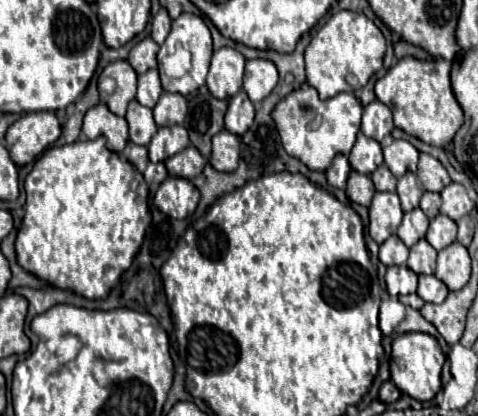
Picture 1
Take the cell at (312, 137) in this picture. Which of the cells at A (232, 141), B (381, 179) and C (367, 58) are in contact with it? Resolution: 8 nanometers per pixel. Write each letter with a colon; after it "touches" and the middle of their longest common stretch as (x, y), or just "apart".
A: apart
B: apart
C: touches (327, 98)

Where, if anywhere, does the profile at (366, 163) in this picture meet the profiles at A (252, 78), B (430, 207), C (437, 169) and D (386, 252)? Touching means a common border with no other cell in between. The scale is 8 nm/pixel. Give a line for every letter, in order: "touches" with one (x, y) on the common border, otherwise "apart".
A: apart
B: apart
C: apart
D: apart

